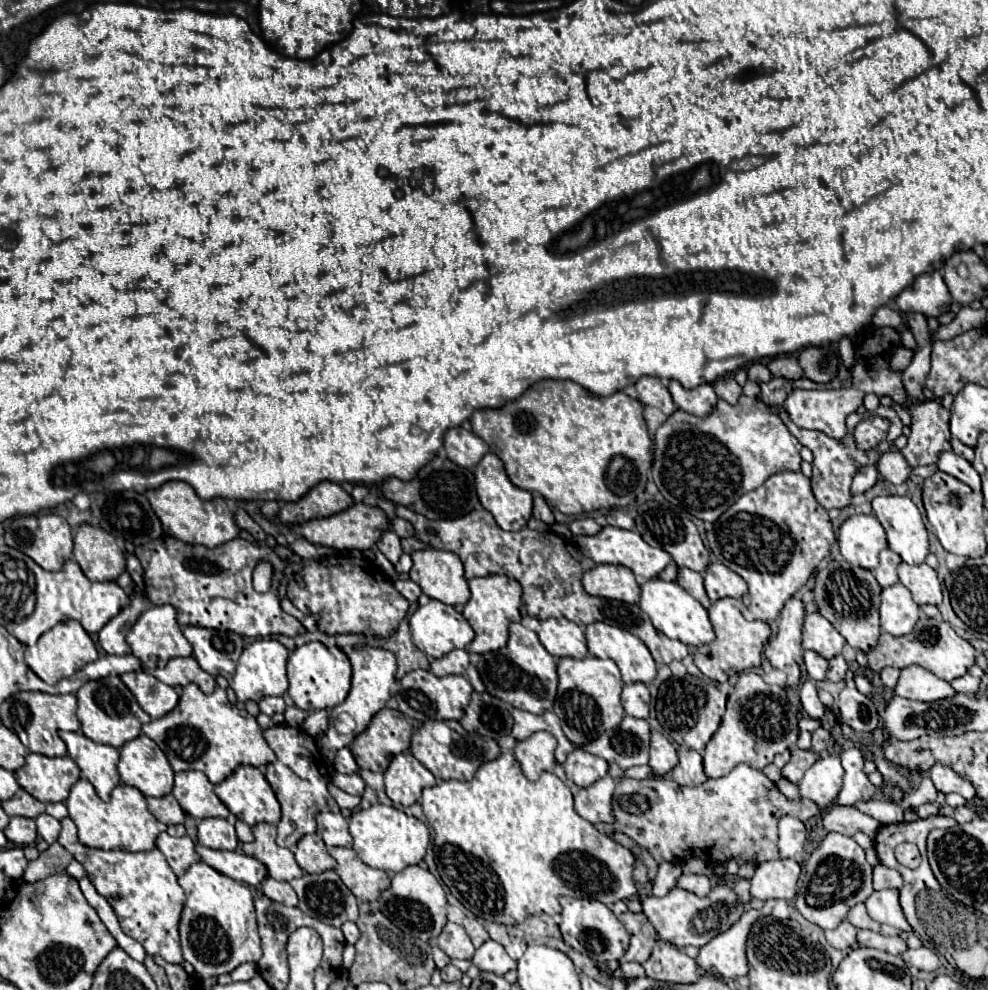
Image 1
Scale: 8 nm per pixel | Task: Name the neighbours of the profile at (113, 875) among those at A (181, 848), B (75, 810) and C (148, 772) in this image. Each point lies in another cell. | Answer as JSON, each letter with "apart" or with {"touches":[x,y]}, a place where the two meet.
{"A":{"touches":[167,862]},"B":{"touches":[100,847]},"C":"apart"}

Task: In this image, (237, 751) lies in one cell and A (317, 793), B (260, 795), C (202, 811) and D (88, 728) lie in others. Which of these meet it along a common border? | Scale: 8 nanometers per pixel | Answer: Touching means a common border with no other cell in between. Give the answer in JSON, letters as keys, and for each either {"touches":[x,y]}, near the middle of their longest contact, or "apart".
{"A":{"touches":[271,749]},"B":{"touches":[237,769]},"C":{"touches":[199,771]},"D":{"touches":[143,724]}}

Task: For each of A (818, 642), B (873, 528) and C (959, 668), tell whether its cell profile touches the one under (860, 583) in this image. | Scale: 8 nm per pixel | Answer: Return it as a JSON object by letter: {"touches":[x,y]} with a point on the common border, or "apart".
{"A":{"touches":[833,627]},"B":{"touches":[856,564]},"C":{"touches":[876,643]}}

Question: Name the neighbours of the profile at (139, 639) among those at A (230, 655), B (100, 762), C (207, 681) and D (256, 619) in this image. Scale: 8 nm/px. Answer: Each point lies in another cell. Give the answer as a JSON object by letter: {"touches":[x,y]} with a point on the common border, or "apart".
{"A":{"touches":[187,641]},"B":"apart","C":{"touches":[169,660]},"D":{"touches":[173,607]}}

